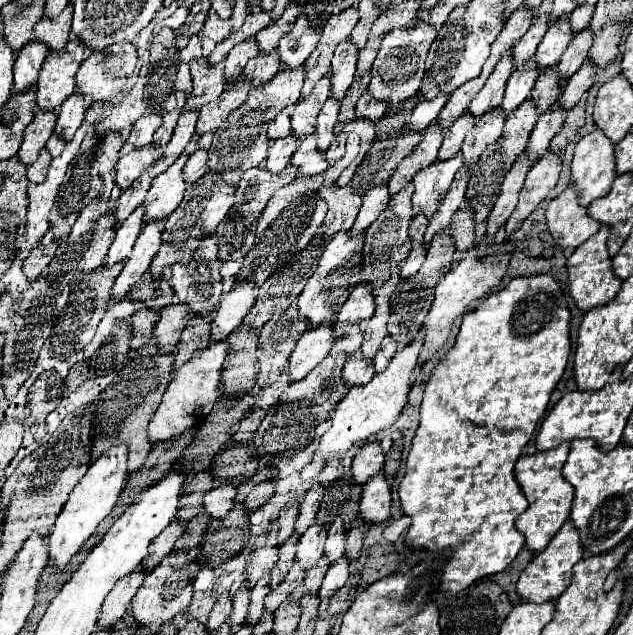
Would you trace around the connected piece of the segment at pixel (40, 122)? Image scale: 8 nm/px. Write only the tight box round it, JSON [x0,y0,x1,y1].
[16,110,56,166]

